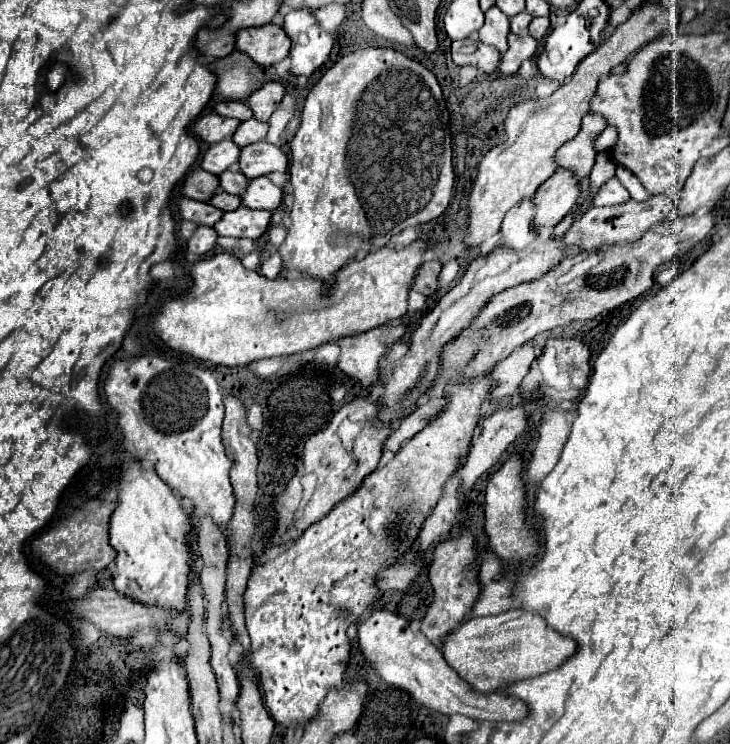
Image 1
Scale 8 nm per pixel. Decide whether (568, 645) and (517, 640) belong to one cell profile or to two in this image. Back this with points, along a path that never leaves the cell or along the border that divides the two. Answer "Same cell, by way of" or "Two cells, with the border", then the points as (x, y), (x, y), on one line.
Same cell, by way of (525, 630)

